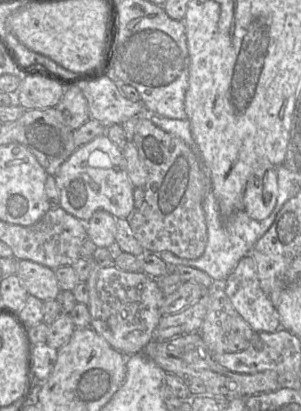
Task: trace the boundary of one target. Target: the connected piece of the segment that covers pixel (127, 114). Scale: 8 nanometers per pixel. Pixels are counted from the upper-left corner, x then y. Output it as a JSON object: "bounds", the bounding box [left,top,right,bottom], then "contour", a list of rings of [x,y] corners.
{"bounds":[82,76,146,127],"contour":[[[105,76],[82,85],[88,102],[90,118],[98,120],[105,127],[122,124],[133,116],[146,113],[142,101],[131,101],[120,91],[119,83]]]}

